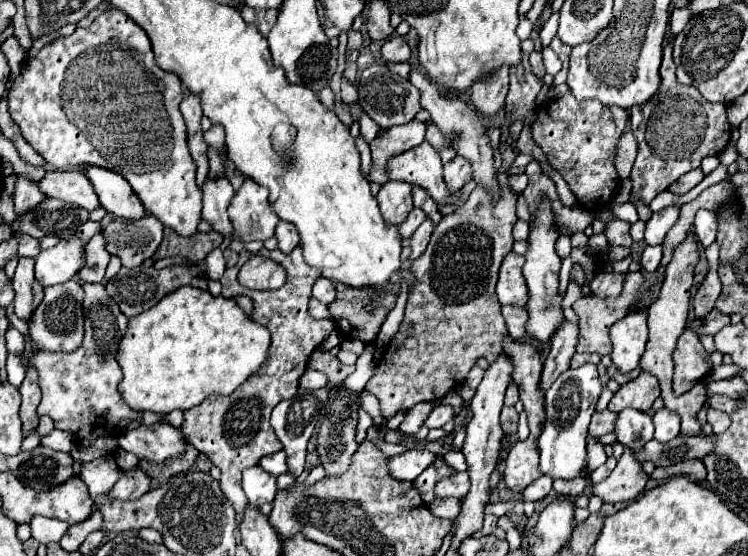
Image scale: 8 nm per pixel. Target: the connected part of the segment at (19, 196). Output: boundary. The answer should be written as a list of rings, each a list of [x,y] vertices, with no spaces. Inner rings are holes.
[[[15,175],[15,213],[25,213],[25,209],[31,209],[31,205],[39,205],[43,197],[45,195],[39,193],[39,187],[33,181],[29,181],[23,175]]]

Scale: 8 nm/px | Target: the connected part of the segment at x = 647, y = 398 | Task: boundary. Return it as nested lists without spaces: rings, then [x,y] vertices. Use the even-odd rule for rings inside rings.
[[[641,371],[637,379],[621,385],[617,389],[617,393],[613,395],[613,399],[609,401],[609,411],[623,411],[627,407],[633,407],[633,409],[639,409],[639,411],[649,411],[653,401],[661,395],[659,391],[659,383],[657,379],[647,373],[647,371]]]

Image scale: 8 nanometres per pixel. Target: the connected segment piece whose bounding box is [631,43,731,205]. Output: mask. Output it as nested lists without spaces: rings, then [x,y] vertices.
[[[667,43],[663,47],[663,61],[659,67],[661,85],[657,93],[647,103],[643,103],[641,109],[631,107],[631,129],[639,143],[639,153],[631,169],[631,195],[641,199],[645,205],[649,205],[681,175],[697,169],[703,157],[719,155],[727,147],[731,137],[731,125],[725,117],[725,105],[703,101],[695,87],[679,85],[675,79],[675,63],[671,59],[671,51],[673,45]]]

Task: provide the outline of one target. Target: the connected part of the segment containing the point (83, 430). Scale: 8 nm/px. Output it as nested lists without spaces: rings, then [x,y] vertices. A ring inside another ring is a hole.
[[[79,281],[79,285],[85,291],[85,297],[83,297],[85,335],[83,335],[81,347],[73,353],[49,353],[49,351],[35,353],[29,357],[29,365],[37,369],[39,387],[43,393],[43,399],[41,399],[37,413],[49,415],[55,421],[57,429],[71,431],[77,437],[79,445],[91,445],[99,435],[113,435],[117,431],[119,419],[137,419],[141,413],[131,411],[117,391],[117,385],[121,381],[121,369],[119,369],[119,363],[115,359],[115,353],[117,353],[117,343],[121,341],[123,333],[127,331],[127,317],[119,311],[119,305],[107,295],[103,283]]]

